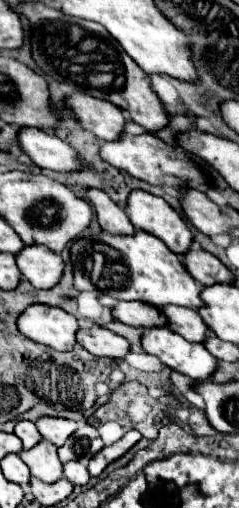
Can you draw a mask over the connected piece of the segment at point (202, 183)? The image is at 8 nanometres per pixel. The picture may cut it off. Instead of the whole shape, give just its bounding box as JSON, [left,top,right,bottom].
[99,132,211,192]

